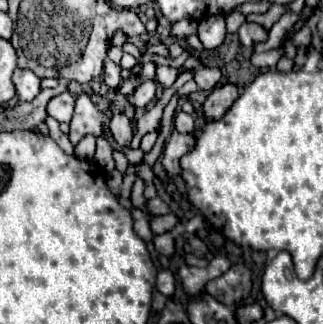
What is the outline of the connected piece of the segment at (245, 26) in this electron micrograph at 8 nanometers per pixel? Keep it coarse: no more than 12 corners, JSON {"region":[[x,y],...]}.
{"region":[[246,21],[238,29],[244,47],[268,39],[268,31]]}

